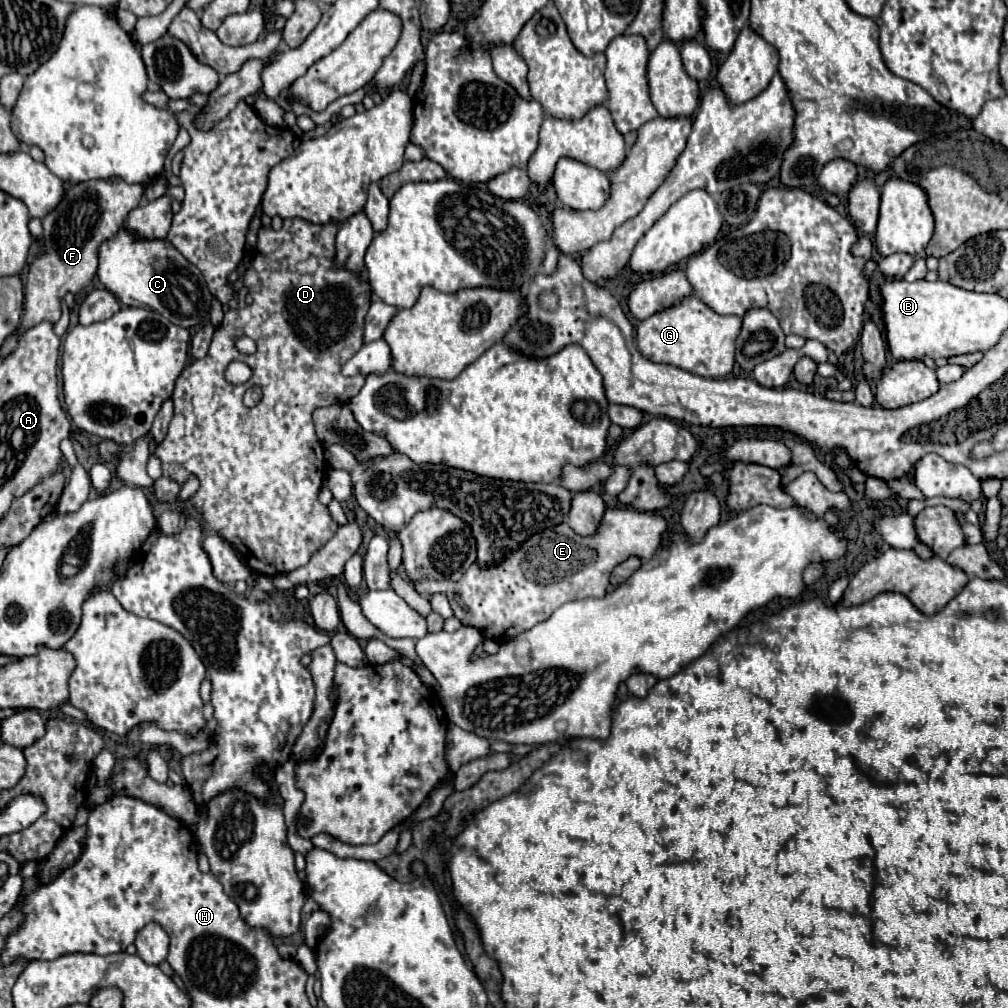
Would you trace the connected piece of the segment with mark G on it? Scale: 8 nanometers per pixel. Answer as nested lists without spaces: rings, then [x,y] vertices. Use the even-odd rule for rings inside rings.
[[[697,297],[683,299],[677,307],[637,325],[637,347],[641,355],[655,363],[669,363],[701,377],[725,377],[735,365],[735,339],[741,331],[741,317],[719,315]]]

